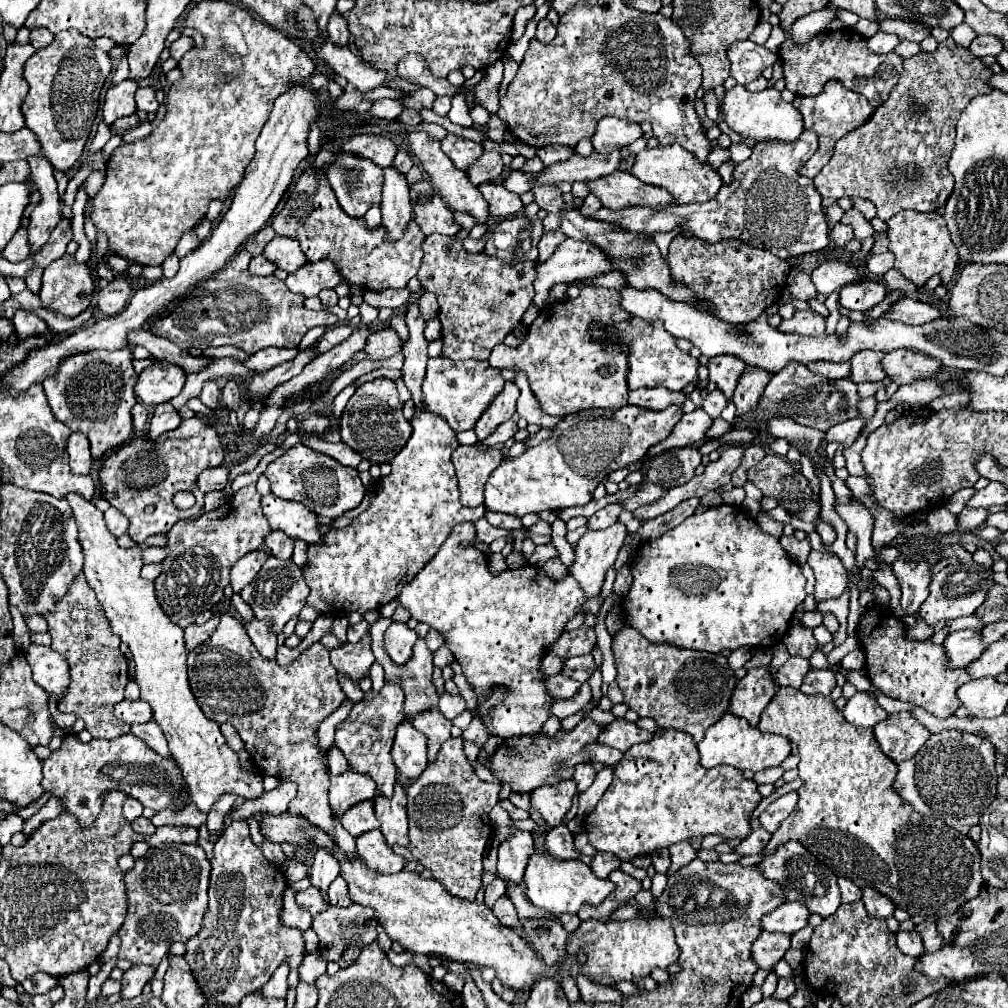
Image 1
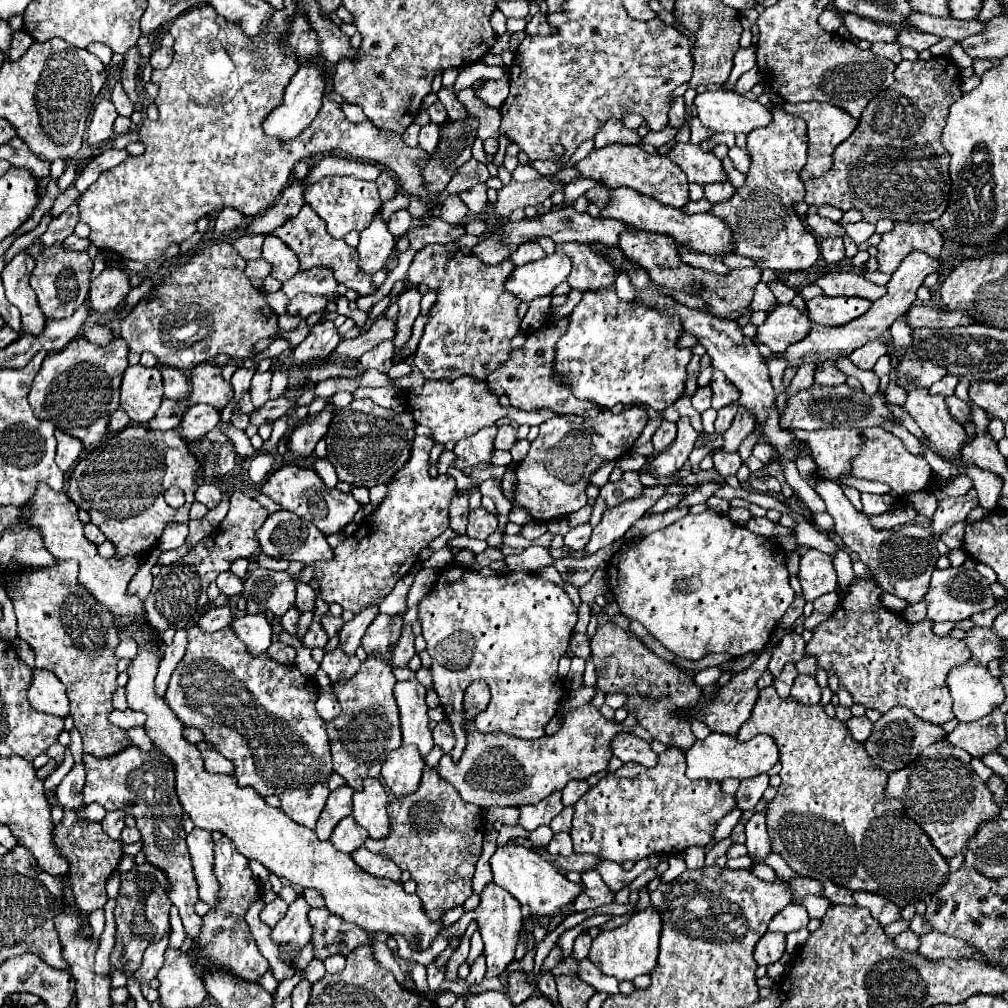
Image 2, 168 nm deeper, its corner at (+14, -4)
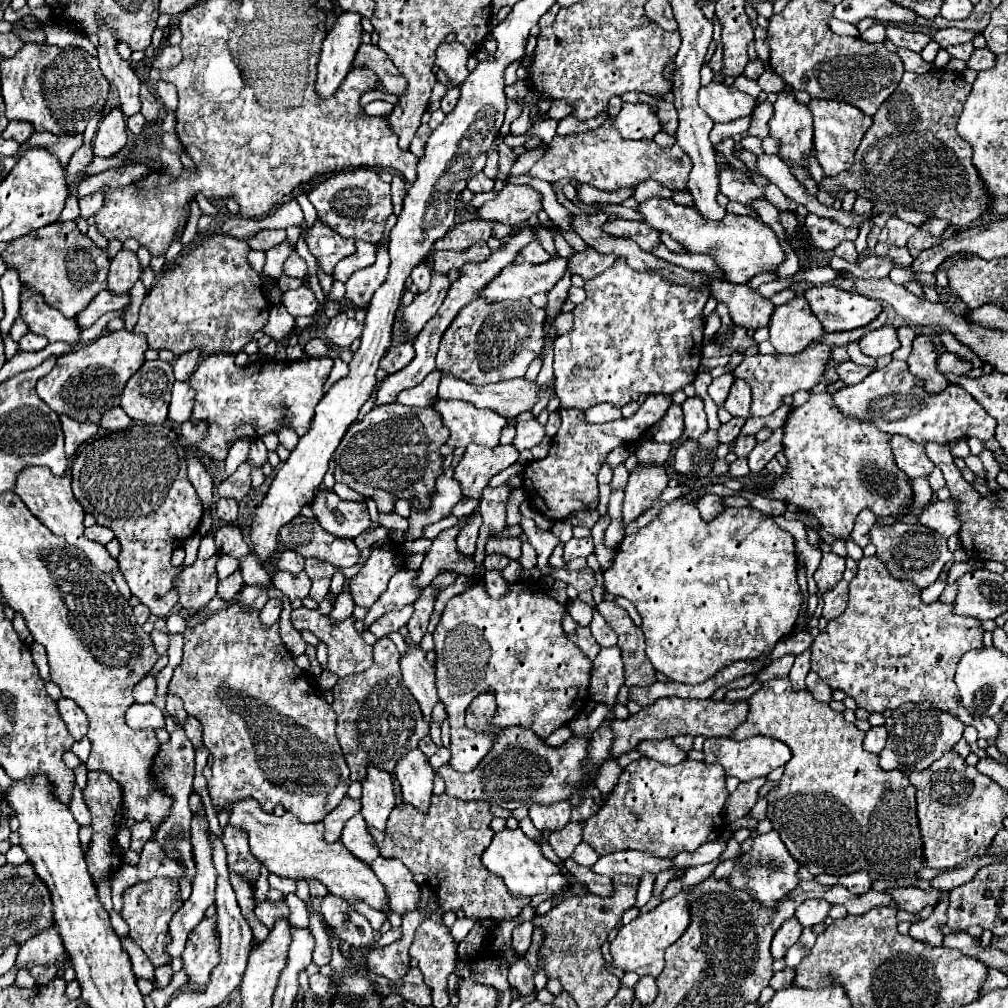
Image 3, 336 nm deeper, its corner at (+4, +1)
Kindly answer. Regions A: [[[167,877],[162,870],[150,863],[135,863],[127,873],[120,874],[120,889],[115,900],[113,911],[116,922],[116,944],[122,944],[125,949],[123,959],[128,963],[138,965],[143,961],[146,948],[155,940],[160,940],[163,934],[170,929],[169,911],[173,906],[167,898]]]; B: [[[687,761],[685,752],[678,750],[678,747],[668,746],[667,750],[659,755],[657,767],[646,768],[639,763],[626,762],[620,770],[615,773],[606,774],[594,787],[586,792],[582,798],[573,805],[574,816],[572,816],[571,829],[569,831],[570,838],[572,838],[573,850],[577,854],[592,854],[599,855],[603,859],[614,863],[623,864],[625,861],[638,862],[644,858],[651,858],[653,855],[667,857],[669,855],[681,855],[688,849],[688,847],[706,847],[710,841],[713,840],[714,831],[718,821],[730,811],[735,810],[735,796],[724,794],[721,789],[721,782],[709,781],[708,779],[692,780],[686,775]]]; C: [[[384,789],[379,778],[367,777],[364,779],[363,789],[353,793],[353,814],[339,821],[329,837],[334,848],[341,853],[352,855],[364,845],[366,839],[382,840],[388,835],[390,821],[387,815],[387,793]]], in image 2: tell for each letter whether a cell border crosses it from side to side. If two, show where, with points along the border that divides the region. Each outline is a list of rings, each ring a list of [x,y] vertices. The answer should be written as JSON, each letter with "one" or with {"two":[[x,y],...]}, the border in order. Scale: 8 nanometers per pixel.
{"A":"one","B":"one","C":{"two":[[353,814],[352,819],[370,838]]}}

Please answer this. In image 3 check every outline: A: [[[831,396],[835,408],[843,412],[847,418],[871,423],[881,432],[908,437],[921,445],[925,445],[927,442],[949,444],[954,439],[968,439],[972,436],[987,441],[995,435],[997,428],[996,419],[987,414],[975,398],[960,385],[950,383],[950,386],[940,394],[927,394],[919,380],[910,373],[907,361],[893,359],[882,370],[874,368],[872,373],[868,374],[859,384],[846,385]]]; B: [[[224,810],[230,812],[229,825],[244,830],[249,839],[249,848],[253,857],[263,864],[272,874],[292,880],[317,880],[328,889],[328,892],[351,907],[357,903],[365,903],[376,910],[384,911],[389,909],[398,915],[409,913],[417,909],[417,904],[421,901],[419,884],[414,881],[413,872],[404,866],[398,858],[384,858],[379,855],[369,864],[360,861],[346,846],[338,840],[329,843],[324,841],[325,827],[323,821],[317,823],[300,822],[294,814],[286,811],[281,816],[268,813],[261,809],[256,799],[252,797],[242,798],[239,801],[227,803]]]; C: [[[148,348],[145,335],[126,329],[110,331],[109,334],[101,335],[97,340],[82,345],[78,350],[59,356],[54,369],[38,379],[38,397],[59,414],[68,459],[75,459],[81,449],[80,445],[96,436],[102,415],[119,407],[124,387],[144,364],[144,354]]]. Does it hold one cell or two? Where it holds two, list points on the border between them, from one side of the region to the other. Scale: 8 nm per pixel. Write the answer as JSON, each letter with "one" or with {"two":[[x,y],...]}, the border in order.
{"A":"one","B":{"two":[[370,865],[371,870],[387,892],[389,908]]},"C":{"two":[[59,415],[67,414],[80,422],[91,421],[98,425]]}}

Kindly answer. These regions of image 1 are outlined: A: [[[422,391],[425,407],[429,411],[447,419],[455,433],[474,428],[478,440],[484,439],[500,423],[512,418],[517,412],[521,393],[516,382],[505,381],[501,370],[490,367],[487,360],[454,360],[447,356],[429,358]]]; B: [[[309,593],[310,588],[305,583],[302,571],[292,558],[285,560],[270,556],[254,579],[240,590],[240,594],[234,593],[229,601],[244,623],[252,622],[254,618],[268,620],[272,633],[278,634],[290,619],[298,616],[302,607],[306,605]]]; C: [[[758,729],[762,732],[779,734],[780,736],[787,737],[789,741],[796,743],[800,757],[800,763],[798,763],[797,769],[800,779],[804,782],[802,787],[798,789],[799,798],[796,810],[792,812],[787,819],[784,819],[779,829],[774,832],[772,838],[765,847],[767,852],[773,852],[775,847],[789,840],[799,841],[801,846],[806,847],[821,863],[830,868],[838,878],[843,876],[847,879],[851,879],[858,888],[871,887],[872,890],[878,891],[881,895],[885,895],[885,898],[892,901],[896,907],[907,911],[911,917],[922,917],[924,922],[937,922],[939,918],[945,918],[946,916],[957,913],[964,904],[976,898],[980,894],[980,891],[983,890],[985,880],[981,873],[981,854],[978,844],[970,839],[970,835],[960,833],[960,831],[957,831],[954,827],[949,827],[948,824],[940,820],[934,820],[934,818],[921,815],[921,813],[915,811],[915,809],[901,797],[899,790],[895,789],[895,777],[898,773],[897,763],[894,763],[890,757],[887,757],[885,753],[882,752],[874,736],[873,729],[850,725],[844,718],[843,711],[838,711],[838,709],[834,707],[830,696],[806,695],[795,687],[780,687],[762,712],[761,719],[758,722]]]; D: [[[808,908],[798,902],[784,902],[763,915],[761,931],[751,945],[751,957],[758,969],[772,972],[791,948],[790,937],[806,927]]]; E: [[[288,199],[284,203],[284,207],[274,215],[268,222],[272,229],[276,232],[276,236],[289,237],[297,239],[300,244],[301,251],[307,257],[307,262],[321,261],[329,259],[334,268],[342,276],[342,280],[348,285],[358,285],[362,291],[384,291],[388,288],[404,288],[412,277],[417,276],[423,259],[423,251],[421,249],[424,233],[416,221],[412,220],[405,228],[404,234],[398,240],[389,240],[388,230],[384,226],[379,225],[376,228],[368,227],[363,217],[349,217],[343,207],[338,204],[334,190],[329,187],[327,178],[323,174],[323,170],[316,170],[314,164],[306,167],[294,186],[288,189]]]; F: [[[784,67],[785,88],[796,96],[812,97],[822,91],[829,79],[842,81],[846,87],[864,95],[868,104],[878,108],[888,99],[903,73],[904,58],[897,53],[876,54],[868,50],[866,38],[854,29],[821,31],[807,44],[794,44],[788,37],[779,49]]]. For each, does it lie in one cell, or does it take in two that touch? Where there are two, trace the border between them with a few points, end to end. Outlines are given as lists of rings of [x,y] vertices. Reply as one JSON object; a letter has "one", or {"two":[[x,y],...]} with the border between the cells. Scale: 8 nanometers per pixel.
{"A":{"two":[[505,381],[503,387],[489,401],[477,418],[473,425],[474,427]]},"B":{"two":[[240,594],[239,596],[251,608],[255,617]]},"C":"one","D":{"two":[[763,931],[767,930],[790,935]]},"E":"one","F":"one"}

